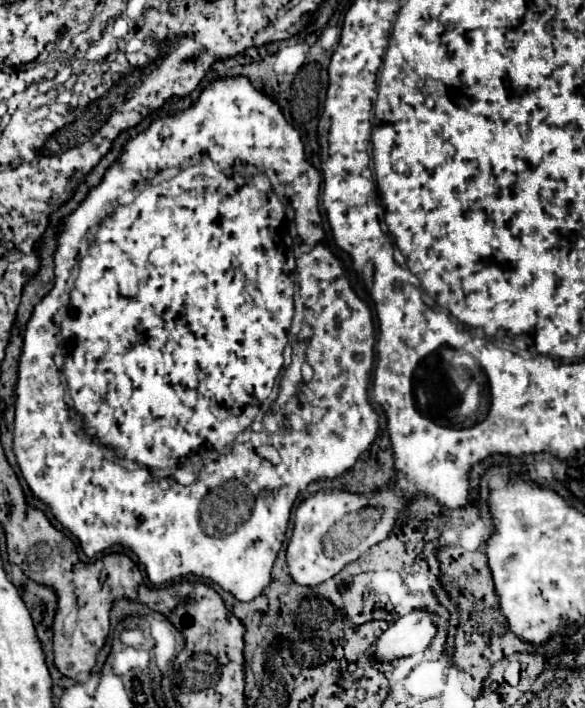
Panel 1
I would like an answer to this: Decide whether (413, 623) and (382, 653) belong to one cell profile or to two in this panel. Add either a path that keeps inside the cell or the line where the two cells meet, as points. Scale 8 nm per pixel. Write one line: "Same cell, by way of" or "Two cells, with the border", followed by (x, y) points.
Same cell, by way of (398, 637)

